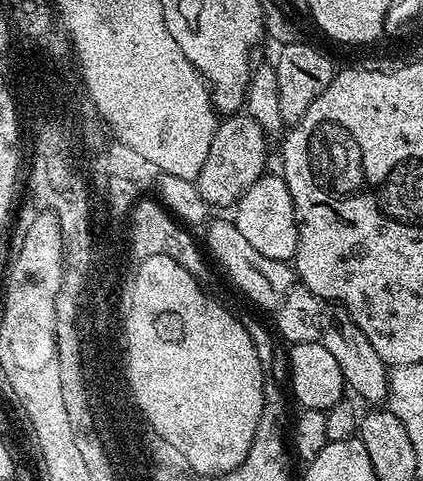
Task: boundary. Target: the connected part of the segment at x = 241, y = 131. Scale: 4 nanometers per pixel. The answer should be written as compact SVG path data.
M236 112L224 117L216 125L209 154L195 179L198 192L210 207L232 207L240 195L263 176L267 168L268 138L269 135L261 128L261 124L257 124L257 120L250 118L246 112Z

